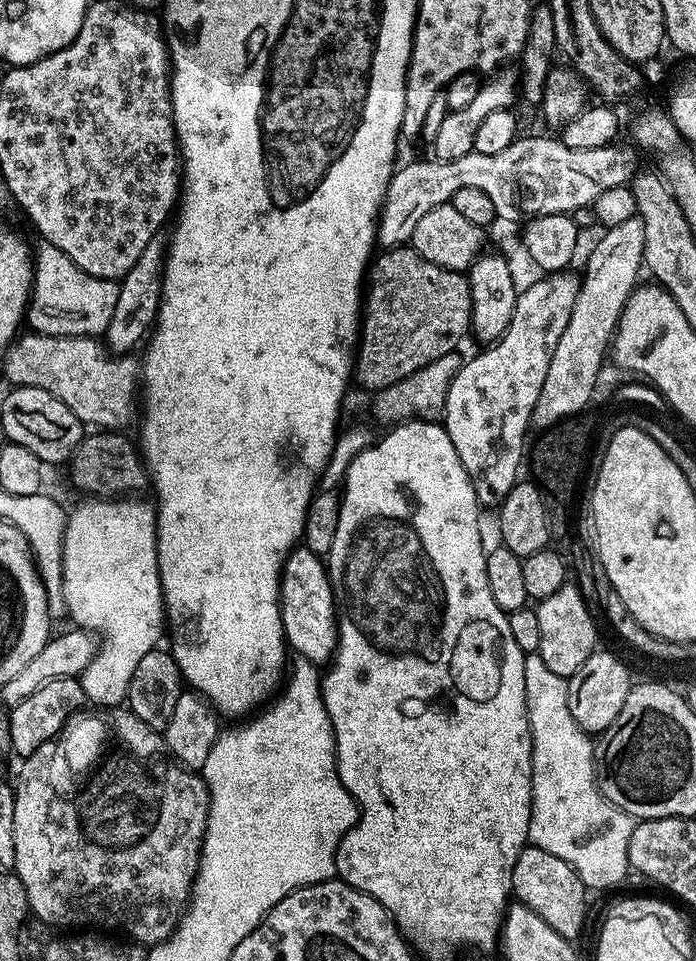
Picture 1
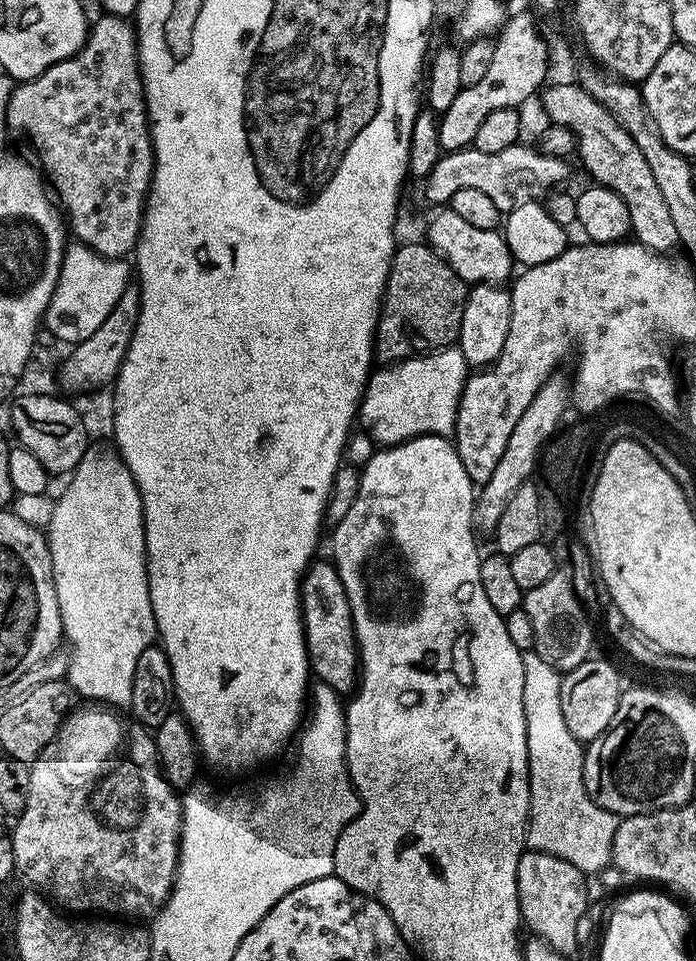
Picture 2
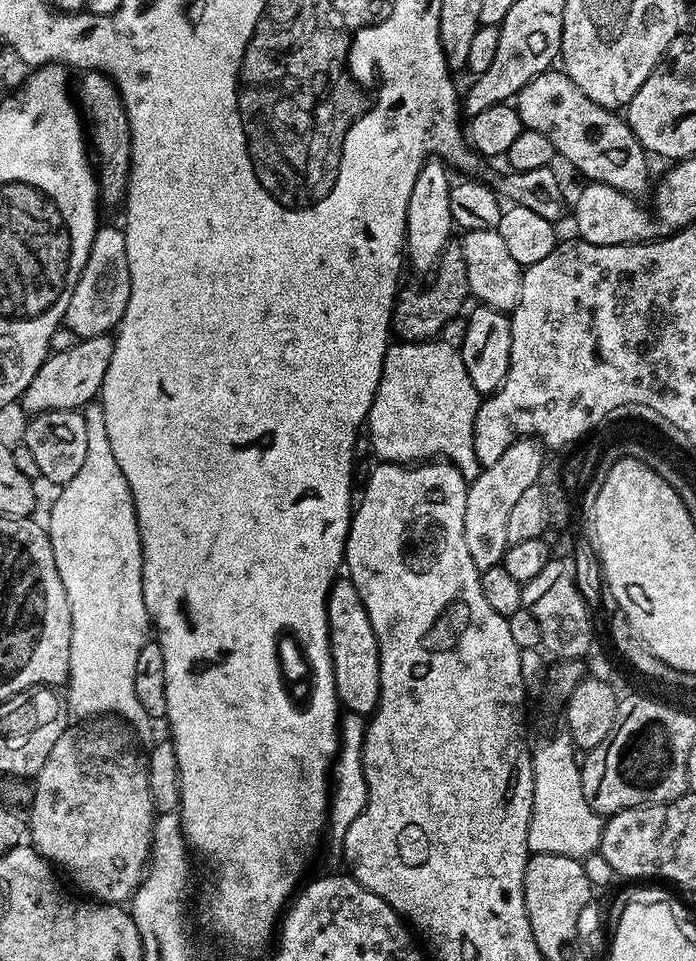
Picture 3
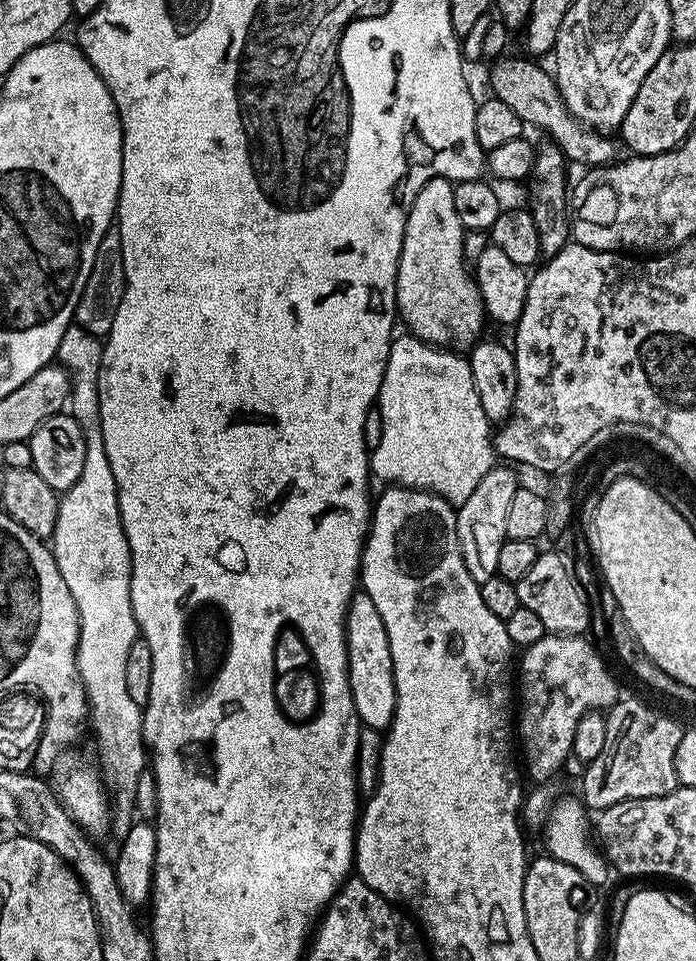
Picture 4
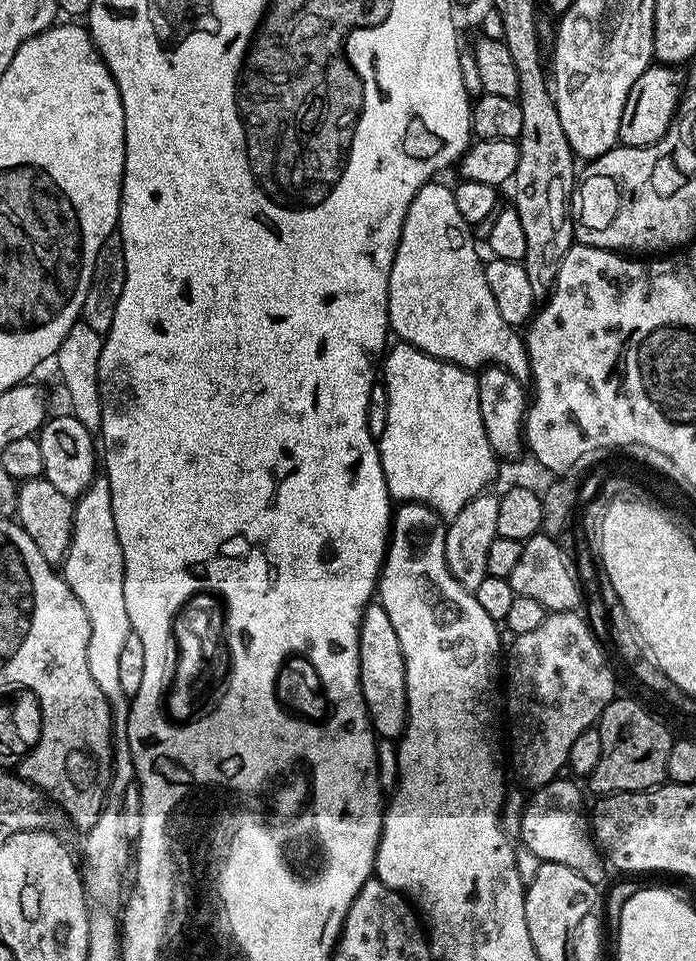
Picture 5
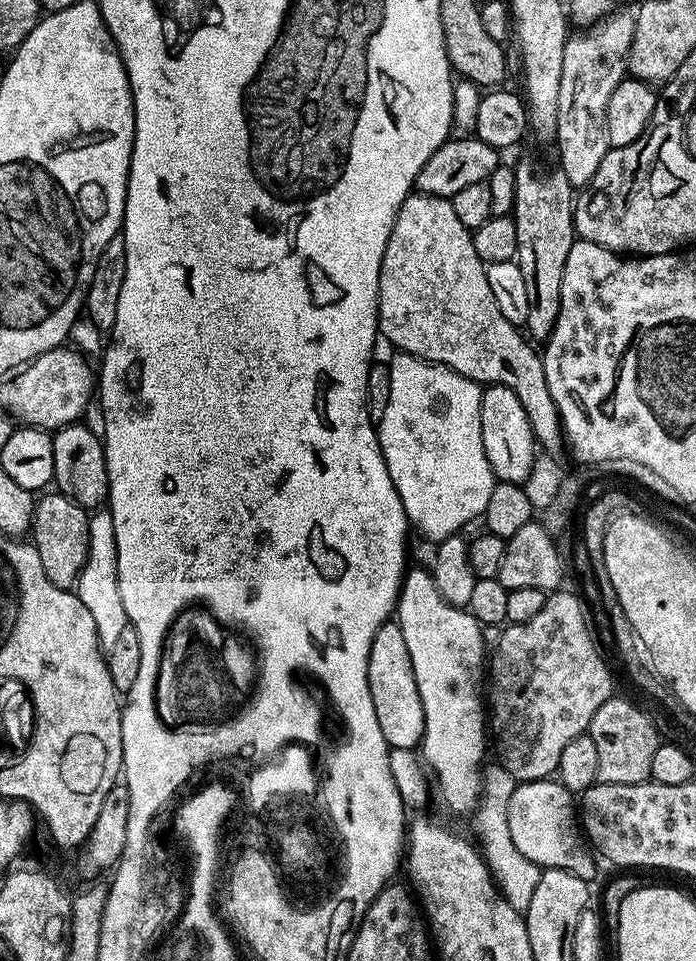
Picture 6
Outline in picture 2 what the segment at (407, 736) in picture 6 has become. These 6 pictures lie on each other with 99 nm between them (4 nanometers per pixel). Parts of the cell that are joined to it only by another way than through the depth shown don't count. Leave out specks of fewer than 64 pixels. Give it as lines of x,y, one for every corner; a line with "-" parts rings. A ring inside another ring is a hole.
327,559
308,565
300,586
300,610
304,617
304,641
315,679
339,694
351,693
358,684
360,653
350,614
350,602
336,565

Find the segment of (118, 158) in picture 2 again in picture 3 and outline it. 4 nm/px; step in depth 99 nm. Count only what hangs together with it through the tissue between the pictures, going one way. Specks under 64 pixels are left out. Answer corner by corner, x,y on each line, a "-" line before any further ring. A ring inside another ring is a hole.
85,71
80,80
78,104
86,113
90,129
90,144
94,149
94,164
98,169
100,198
106,205
119,205
128,191
128,168
132,164
132,135
128,129
128,115
116,83
103,72

